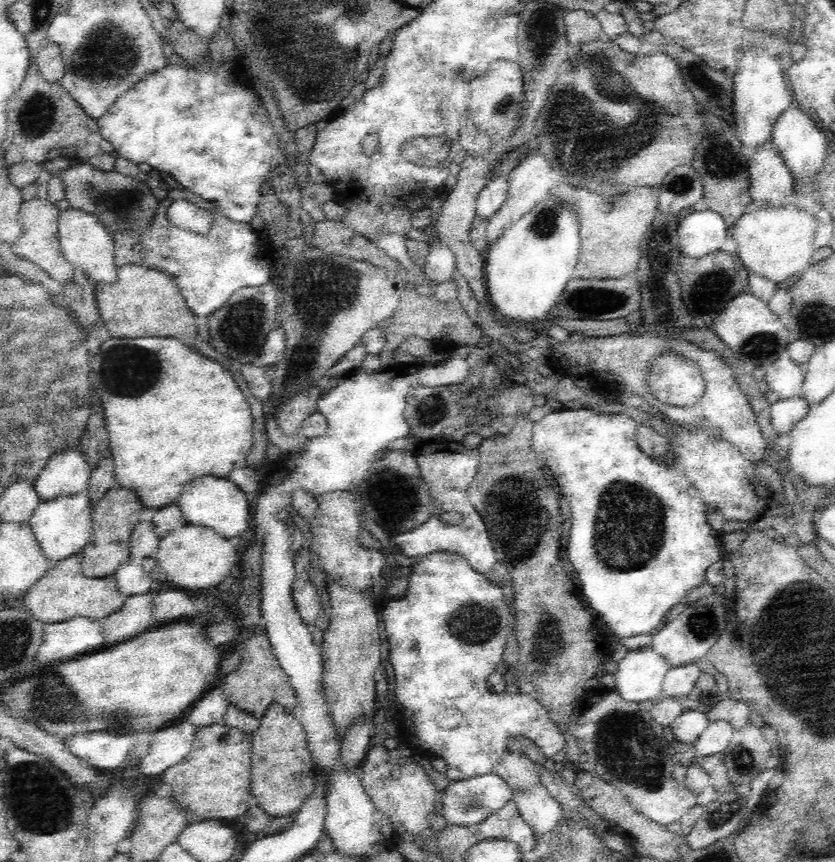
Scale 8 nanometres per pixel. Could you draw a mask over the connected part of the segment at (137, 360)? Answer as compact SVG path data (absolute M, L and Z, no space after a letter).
M108 338L104 344L101 344L98 354L91 359L90 364L91 385L95 394L100 396L102 406L106 410L105 422L108 428L109 450L114 459L115 477L119 487L129 489L138 495L140 502L145 508L160 509L164 508L172 502L178 500L178 496L182 494L182 488L186 482L194 480L196 476L206 476L206 474L214 474L214 476L228 477L234 468L242 468L246 466L247 455L253 443L252 431L252 414L250 414L250 406L244 398L244 394L240 392L236 380L232 378L232 374L220 366L218 362L194 352L192 348L184 346L180 340L174 338Z

